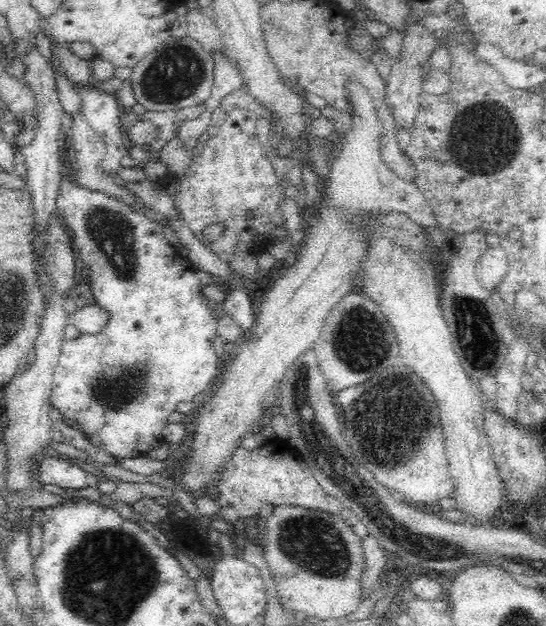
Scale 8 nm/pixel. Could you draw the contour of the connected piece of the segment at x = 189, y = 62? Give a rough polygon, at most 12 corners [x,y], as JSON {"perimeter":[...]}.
{"perimeter":[[171,38],[130,74],[147,110],[198,106],[214,57],[194,38]]}

